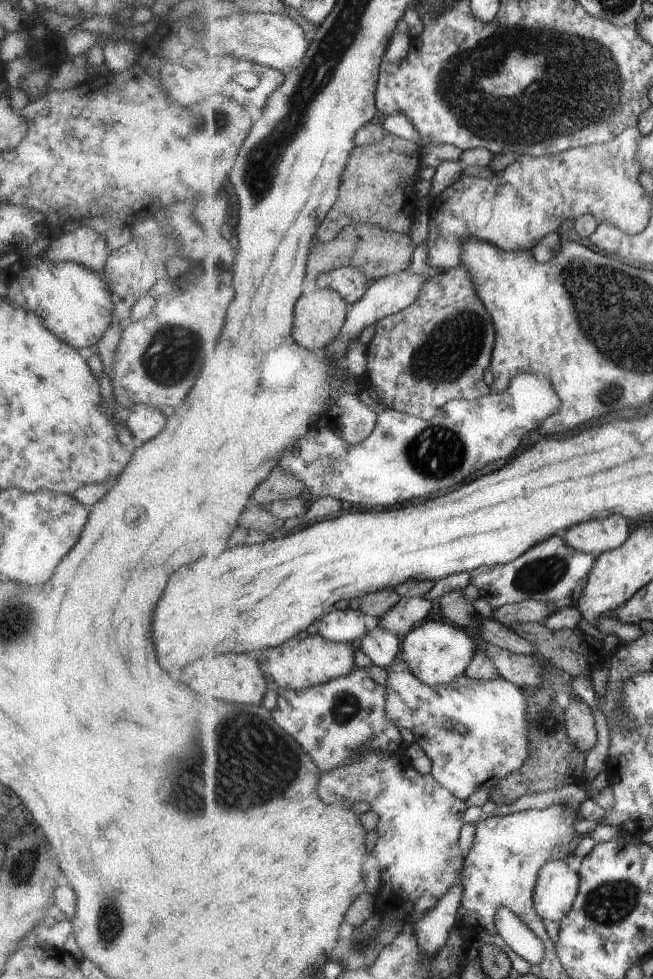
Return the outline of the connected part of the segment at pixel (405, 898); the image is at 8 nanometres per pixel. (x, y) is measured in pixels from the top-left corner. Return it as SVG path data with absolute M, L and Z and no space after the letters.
M367 746L358 751L358 758L347 767L322 772L318 795L327 804L343 801L354 804L359 800L368 802L371 810L380 816L380 823L376 828L378 841L371 851L379 864L381 878L374 897L374 913L387 914L393 923L400 922L403 931L409 931L401 933L411 933L418 938L418 923L426 918L451 887L455 887L462 880L462 870L466 866L467 858L467 853L460 844L460 832L466 825L465 801L439 784L432 773L424 775L409 764L401 764L401 760L397 760L395 755L387 751L372 751Z

